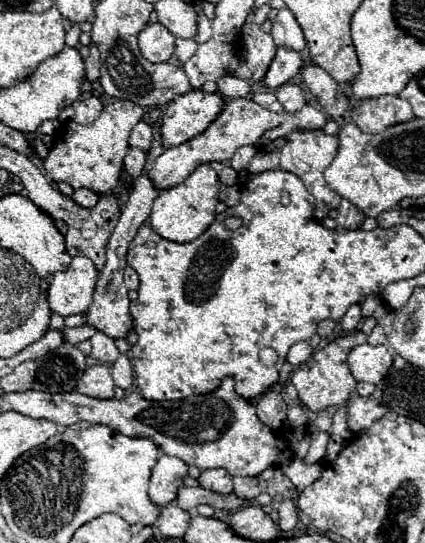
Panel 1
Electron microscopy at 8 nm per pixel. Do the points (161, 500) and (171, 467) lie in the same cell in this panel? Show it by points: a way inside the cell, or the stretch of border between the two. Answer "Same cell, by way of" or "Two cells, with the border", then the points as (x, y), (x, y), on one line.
Same cell, by way of (164, 484)

